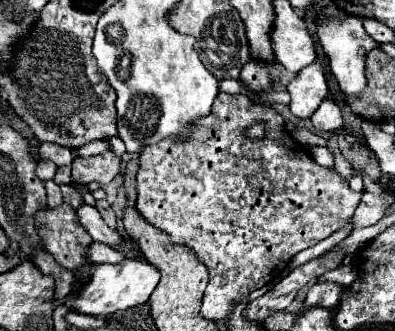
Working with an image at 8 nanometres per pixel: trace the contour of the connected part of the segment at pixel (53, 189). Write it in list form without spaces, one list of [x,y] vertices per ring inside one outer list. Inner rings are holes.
[[[45,181],[45,189],[47,189],[47,205],[49,205],[49,207],[57,207],[57,205],[63,203],[59,185],[57,185],[55,181]]]

